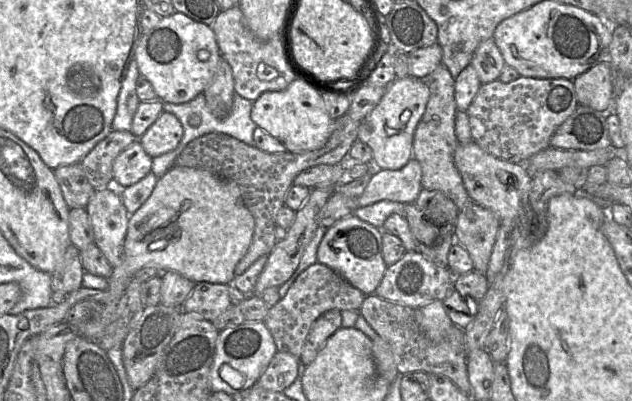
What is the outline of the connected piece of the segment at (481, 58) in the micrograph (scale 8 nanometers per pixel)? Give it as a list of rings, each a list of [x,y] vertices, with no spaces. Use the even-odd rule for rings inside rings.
[[[493,37],[482,41],[474,51],[471,65],[482,84],[499,79],[505,60]]]

